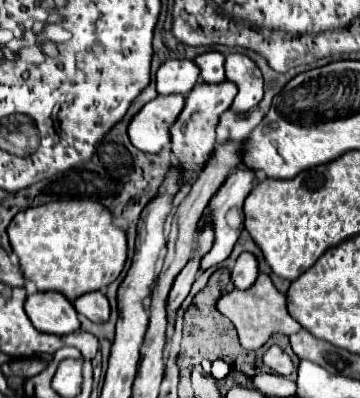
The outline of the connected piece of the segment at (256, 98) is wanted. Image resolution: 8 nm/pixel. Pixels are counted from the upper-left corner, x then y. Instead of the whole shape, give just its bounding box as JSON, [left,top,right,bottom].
[225,55,263,115]

